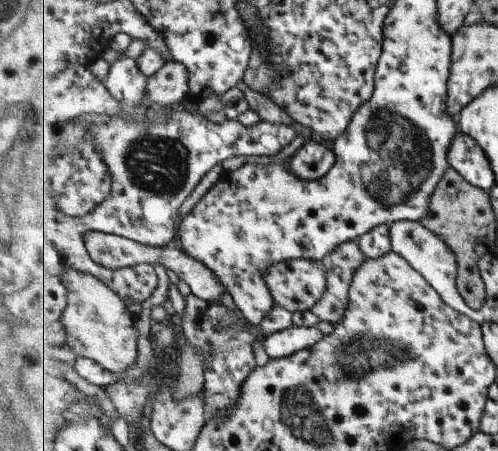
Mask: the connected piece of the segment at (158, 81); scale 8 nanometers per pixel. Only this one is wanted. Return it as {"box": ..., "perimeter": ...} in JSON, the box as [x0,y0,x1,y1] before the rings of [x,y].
{"box":[146,61,188,107],"perimeter":[[[171,61],[148,78],[146,97],[150,103],[168,107],[183,101],[188,91],[188,67],[178,61]]]}

